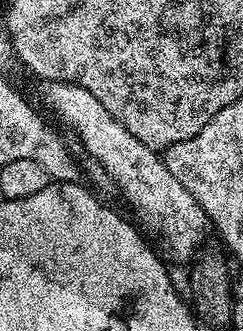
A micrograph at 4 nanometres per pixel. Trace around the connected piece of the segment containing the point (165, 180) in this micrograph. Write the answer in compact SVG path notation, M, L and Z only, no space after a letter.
M50 81L43 88L45 103L80 136L85 151L112 176L113 183L124 192L125 199L140 216L139 224L149 234L152 232L160 237L174 260L191 262L205 244L204 236L210 233L210 222L198 199L170 175L163 156L146 147L142 139L134 139L134 135L130 135L130 131L126 131L126 127L86 91L86 87L69 81Z

